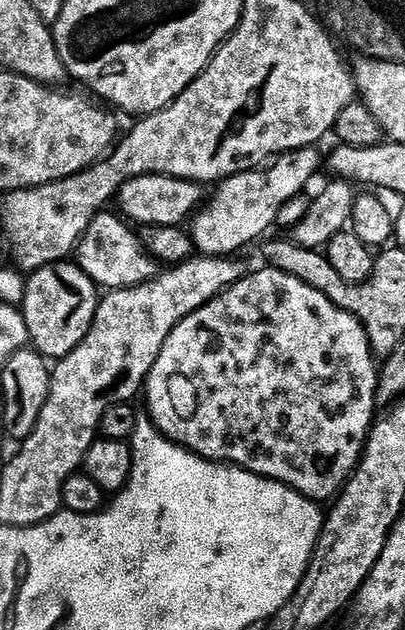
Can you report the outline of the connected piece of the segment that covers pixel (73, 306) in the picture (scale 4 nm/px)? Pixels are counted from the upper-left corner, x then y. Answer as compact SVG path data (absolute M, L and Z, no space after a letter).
M60 262L39 268L24 283L21 311L28 341L44 359L60 360L87 336L99 301L99 290L75 262Z

